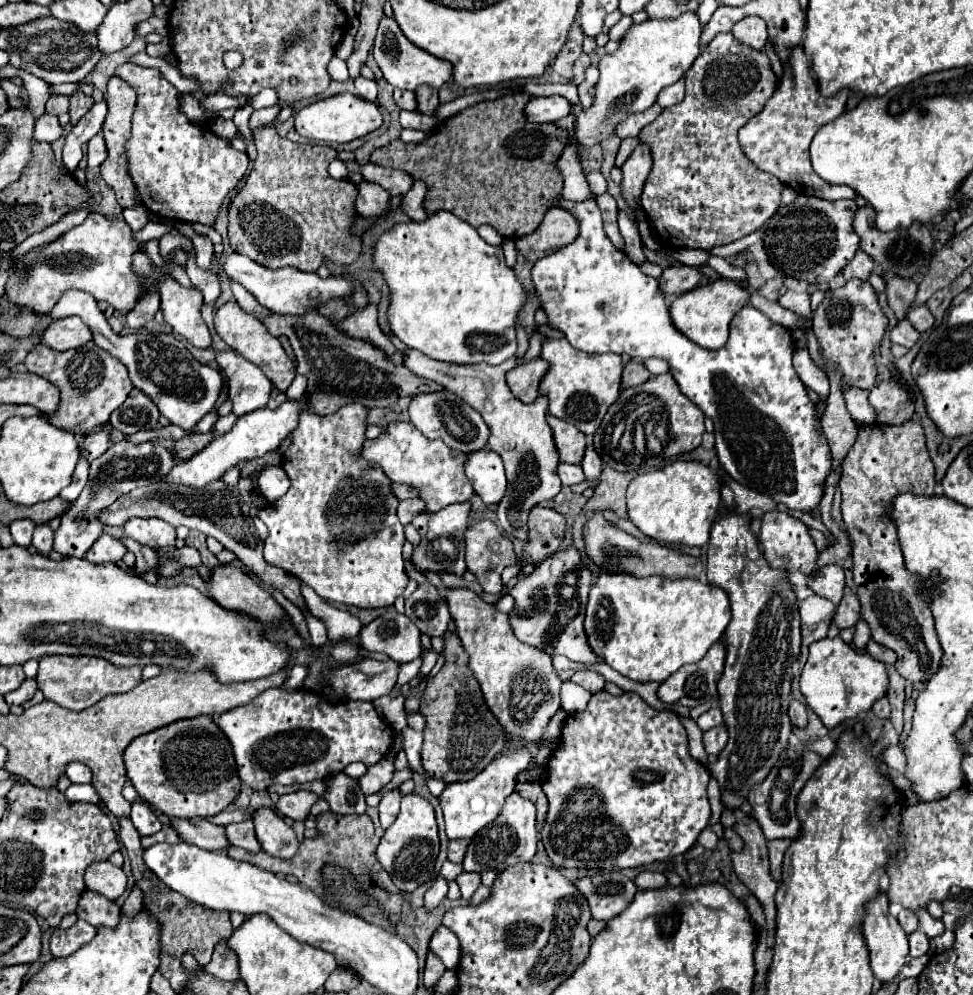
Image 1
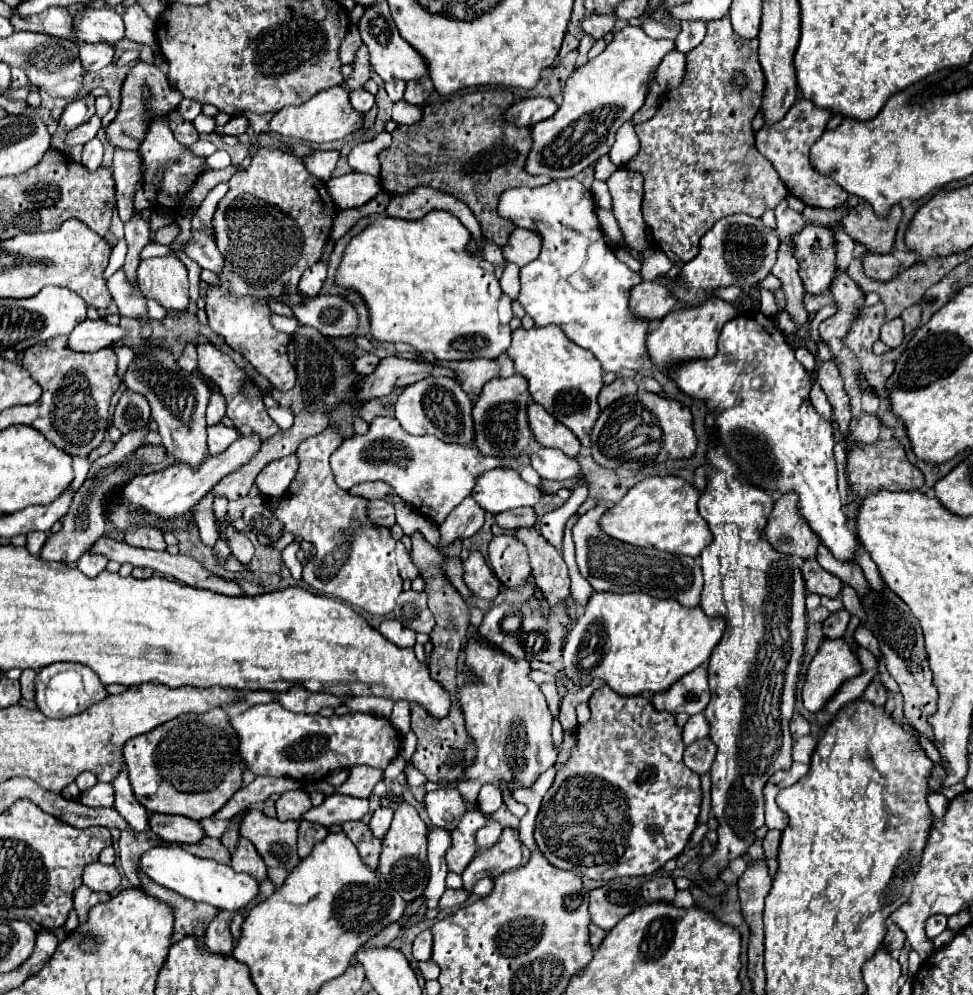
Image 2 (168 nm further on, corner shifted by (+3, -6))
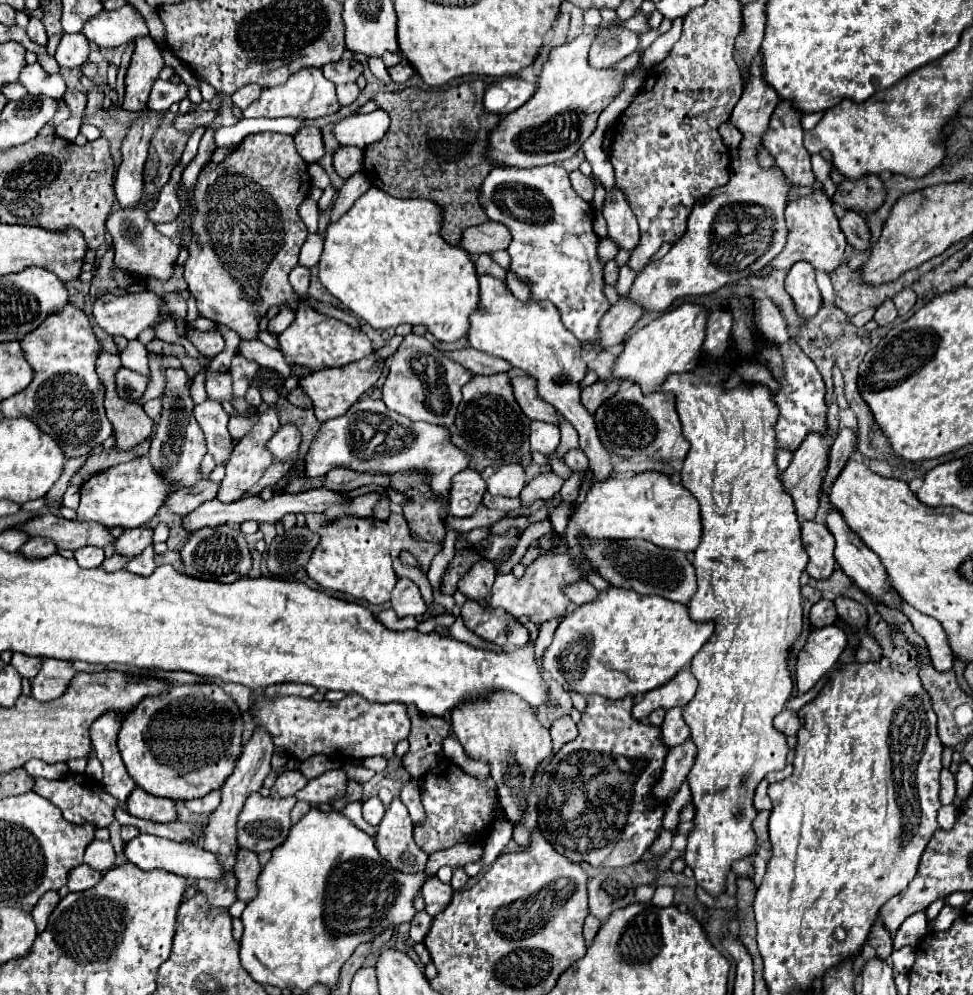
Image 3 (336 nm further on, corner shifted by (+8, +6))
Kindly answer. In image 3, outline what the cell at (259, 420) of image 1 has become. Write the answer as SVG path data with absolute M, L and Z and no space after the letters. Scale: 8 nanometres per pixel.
M138 457L134 461L114 465L98 475L92 475L82 485L82 499L78 507L78 521L96 521L104 527L142 527L146 525L158 509L166 503L168 495L178 487L164 479L150 463L148 457Z

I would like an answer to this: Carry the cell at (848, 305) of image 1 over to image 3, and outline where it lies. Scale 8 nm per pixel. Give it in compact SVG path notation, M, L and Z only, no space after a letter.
M814 191L808 197L798 197L788 203L786 207L786 225L788 225L788 241L782 253L770 263L772 269L790 269L796 261L808 261L814 265L816 271L832 273L844 259L846 253L846 237L838 225L834 215L832 201L826 197L824 191Z

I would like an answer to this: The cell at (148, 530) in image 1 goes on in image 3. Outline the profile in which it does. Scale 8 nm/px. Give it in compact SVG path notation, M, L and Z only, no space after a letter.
M136 527L136 529L124 529L124 533L116 539L114 551L126 557L134 557L142 553L148 545L152 545L154 529L150 527Z

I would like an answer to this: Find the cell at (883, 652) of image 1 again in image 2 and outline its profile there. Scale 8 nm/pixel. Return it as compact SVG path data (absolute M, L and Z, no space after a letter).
M859 625L857 629L855 629L855 633L853 633L853 637L855 637L855 641L861 645L861 647L867 647L875 657L879 657L881 653L879 653L879 643L877 643L877 639L875 639L875 635L867 629L867 627L863 627L863 625Z

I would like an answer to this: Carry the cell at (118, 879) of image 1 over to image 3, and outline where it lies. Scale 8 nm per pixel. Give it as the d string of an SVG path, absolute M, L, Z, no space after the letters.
M92 841L84 853L84 863L104 873L114 867L114 849L110 841Z

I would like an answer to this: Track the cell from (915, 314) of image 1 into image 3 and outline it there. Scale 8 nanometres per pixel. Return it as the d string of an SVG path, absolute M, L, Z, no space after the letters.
M908 287L908 289L900 291L892 301L894 301L896 309L898 309L898 315L902 317L902 315L906 315L906 313L914 307L914 303L916 303L916 293Z

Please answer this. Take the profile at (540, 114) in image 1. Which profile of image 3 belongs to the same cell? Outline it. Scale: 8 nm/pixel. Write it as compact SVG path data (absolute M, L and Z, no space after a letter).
M508 77L508 79L500 81L500 87L504 91L508 91L508 95L510 95L510 101L502 109L502 113L516 111L518 107L522 107L536 93L536 83L528 83L528 81L520 79L520 77Z

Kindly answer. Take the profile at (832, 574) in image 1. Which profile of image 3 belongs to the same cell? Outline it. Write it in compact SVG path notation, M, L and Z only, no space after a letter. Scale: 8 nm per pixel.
M802 523L802 545L810 557L808 575L816 581L824 581L832 575L836 559L834 559L834 539L830 531L822 523Z

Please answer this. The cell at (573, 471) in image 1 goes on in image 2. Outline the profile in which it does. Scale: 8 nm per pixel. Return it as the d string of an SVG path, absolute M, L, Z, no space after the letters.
M535 445L531 449L531 467L541 475L541 479L563 481L571 479L579 473L577 459L569 459L563 451Z

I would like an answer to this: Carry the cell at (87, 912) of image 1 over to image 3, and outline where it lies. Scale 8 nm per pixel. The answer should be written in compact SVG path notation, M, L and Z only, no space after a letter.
M80 865L70 871L68 889L72 893L80 893L80 891L86 891L88 887L94 887L100 879L102 879L100 871L92 871L88 865Z

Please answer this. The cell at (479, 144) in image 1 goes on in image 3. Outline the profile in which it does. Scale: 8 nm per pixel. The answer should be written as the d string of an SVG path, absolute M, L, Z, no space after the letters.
M470 81L450 89L422 91L408 87L400 93L378 93L374 101L384 111L388 111L392 119L392 129L388 131L388 135L384 135L380 143L372 143L372 147L364 151L364 175L374 187L380 187L392 197L430 199L434 203L440 203L440 207L444 207L444 239L448 239L448 243L456 247L462 241L464 229L490 221L478 201L478 191L486 175L492 169L502 167L502 163L496 163L494 159L488 157L488 135L492 129L498 127L500 117L484 109L482 105L484 91L486 85L482 81Z

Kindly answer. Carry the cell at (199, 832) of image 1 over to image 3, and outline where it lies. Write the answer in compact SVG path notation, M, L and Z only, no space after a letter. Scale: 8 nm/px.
M136 787L132 791L132 795L128 797L126 809L128 809L128 813L132 813L136 817L148 819L148 821L154 821L154 823L172 823L178 817L176 805L174 805L172 799L148 795L140 787Z

